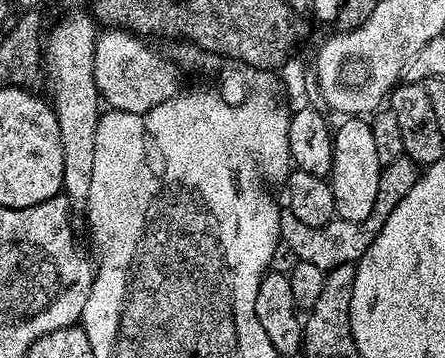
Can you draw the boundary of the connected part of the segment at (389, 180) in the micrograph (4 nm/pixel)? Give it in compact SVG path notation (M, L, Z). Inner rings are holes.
M407 155L394 159L394 163L383 166L378 179L378 199L374 199L374 211L370 211L369 217L362 219L362 223L350 223L334 219L322 227L306 227L306 223L301 223L299 219L294 219L294 215L284 211L280 214L280 239L283 248L288 248L293 253L296 261L314 263L314 267L325 271L343 265L355 265L366 255L366 247L374 243L378 231L382 231L382 223L406 199L406 191L414 187L414 183L422 172L421 166L410 160Z

